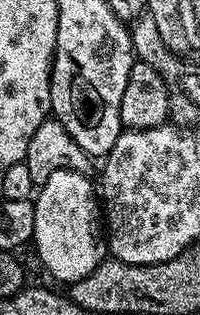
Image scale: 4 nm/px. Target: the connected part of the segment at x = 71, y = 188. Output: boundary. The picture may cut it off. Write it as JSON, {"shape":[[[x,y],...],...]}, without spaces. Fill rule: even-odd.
{"shape":[[[58,168],[42,183],[33,205],[33,240],[36,257],[57,282],[75,283],[99,266],[106,255],[102,211],[98,195],[85,172]]]}

